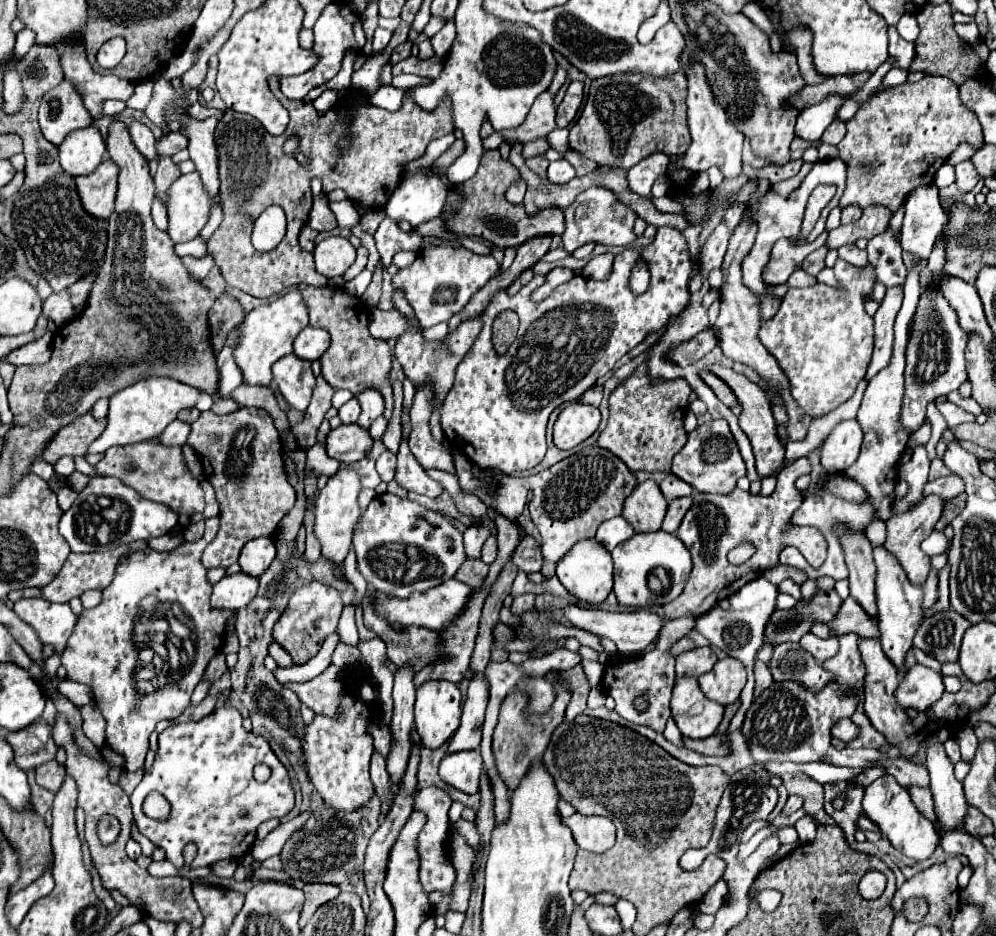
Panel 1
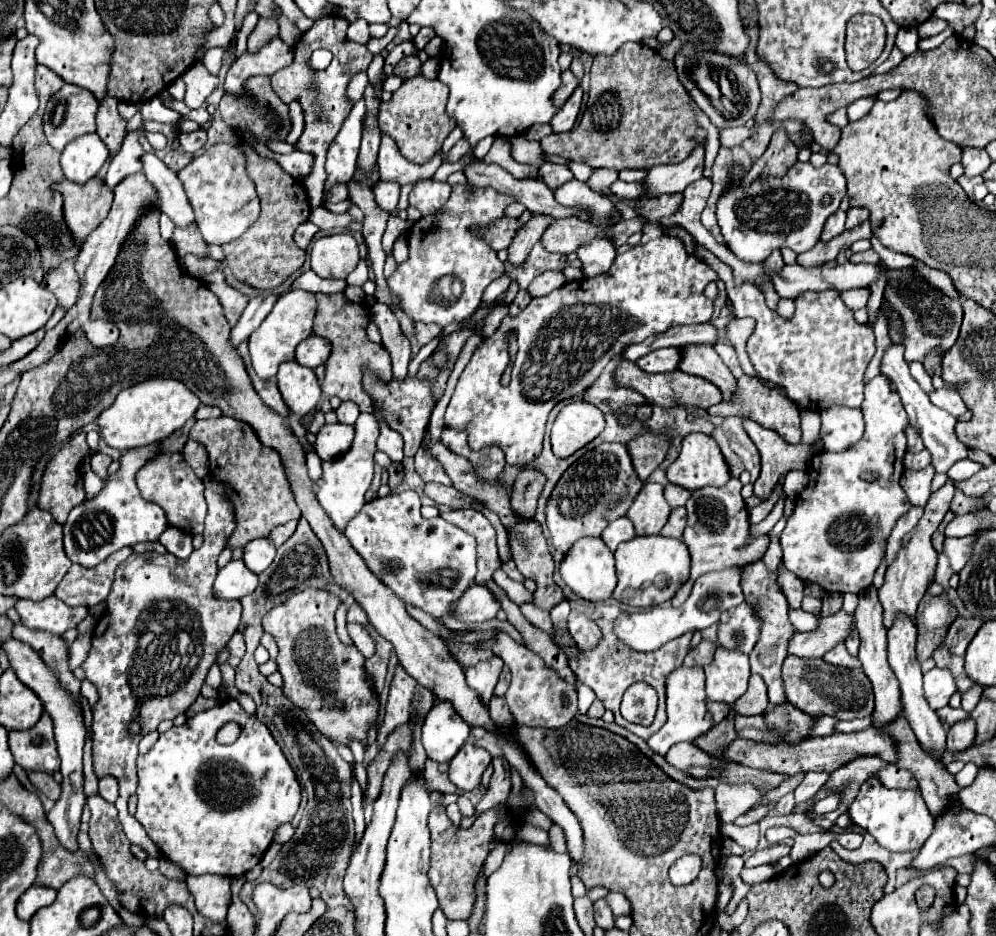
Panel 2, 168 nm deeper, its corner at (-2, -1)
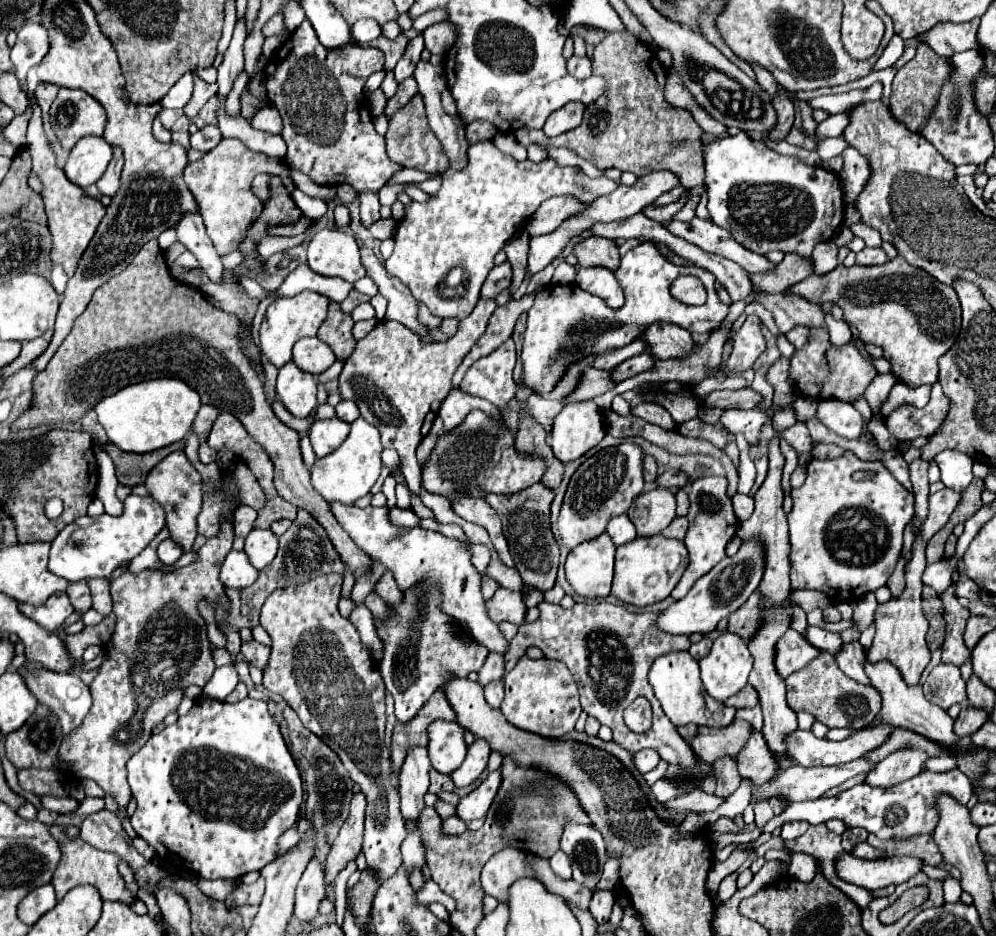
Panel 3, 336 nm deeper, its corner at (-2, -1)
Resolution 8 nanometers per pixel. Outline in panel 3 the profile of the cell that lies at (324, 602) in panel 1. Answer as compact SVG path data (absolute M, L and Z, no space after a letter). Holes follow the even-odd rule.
M339 574L319 576L297 588L275 590L269 600L265 600L261 610L261 626L271 636L271 658L263 670L263 686L287 700L287 704L297 712L303 726L317 734L329 748L337 752L343 766L347 768L353 782L359 784L361 792L367 796L367 814L365 814L365 840L363 854L367 866L377 870L381 880L391 878L401 866L399 846L407 836L405 824L399 812L399 794L397 794L397 774L391 768L389 748L385 746L385 684L377 672L375 662L369 658L367 650L359 642L355 626L343 618L337 610L341 598Z

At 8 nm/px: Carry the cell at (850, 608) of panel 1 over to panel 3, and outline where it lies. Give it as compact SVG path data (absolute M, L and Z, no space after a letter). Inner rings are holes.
M789 628L789 632L785 632L785 636L781 636L781 640L777 642L777 656L775 656L777 672L783 678L787 678L791 672L805 668L805 664L815 660L817 654L821 654L819 648L813 648L813 644L809 644L805 636Z

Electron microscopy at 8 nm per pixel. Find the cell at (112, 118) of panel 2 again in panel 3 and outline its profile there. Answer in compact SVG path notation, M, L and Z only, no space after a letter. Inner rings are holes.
M121 148L113 150L113 160L109 162L109 168L105 170L105 174L101 176L101 180L97 180L97 188L101 190L101 194L109 194L113 196L119 188L119 174L123 168L123 160L121 160Z

